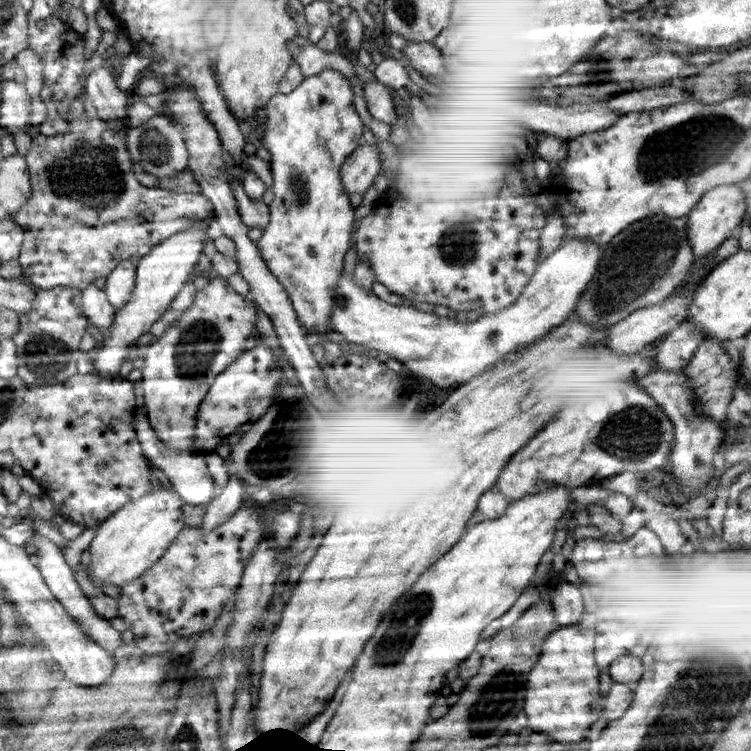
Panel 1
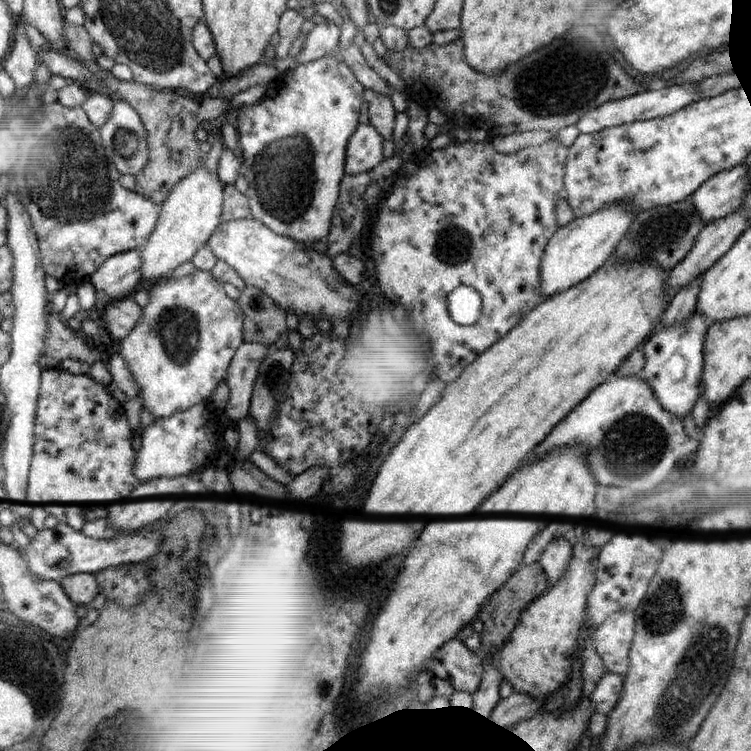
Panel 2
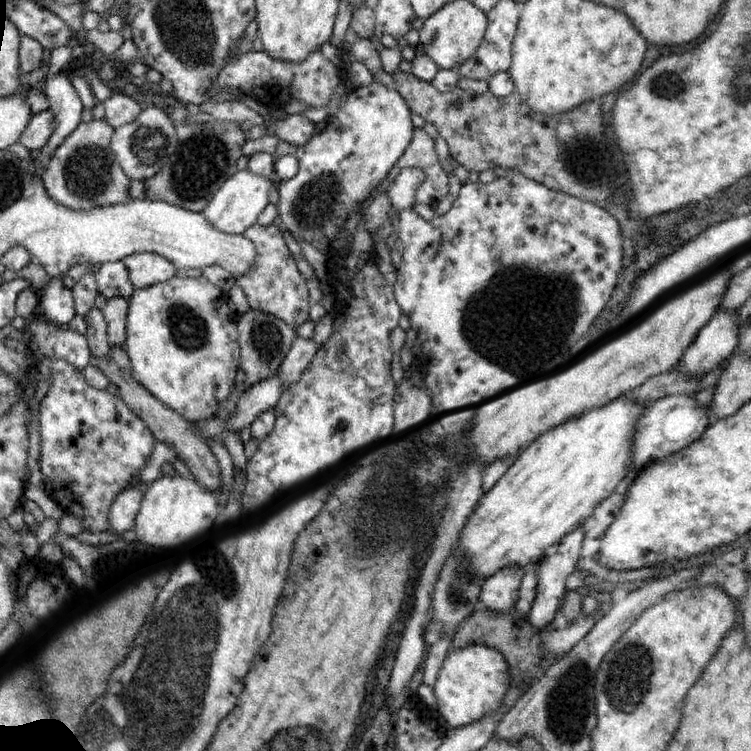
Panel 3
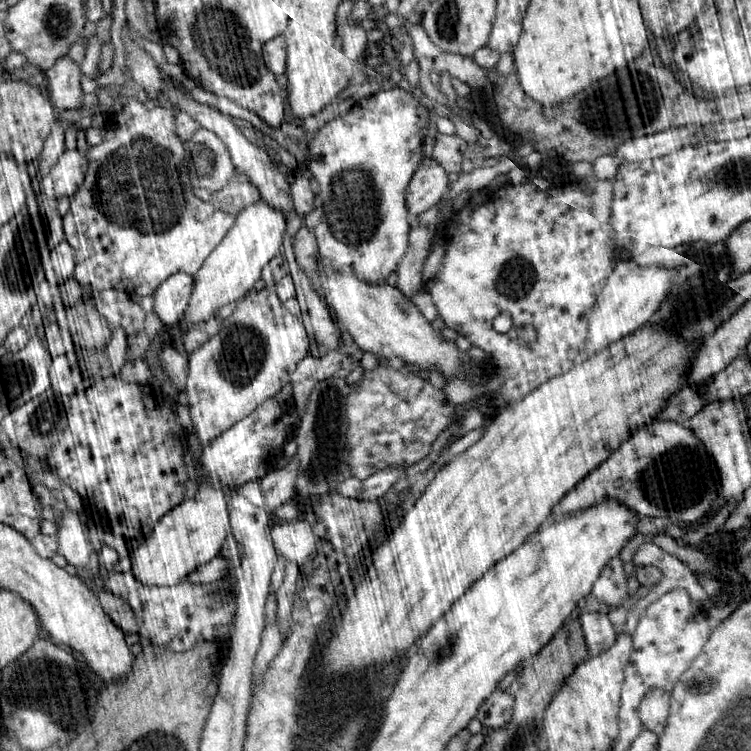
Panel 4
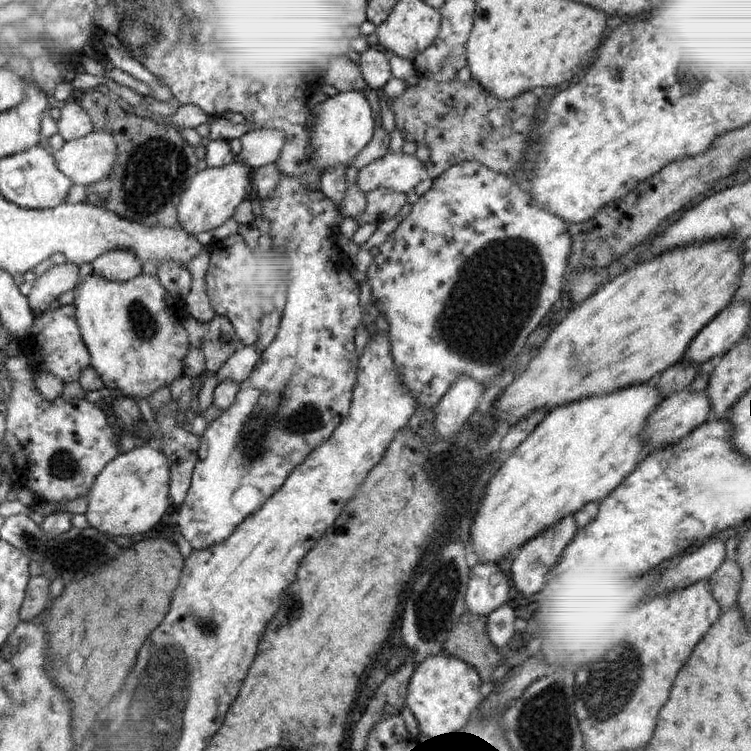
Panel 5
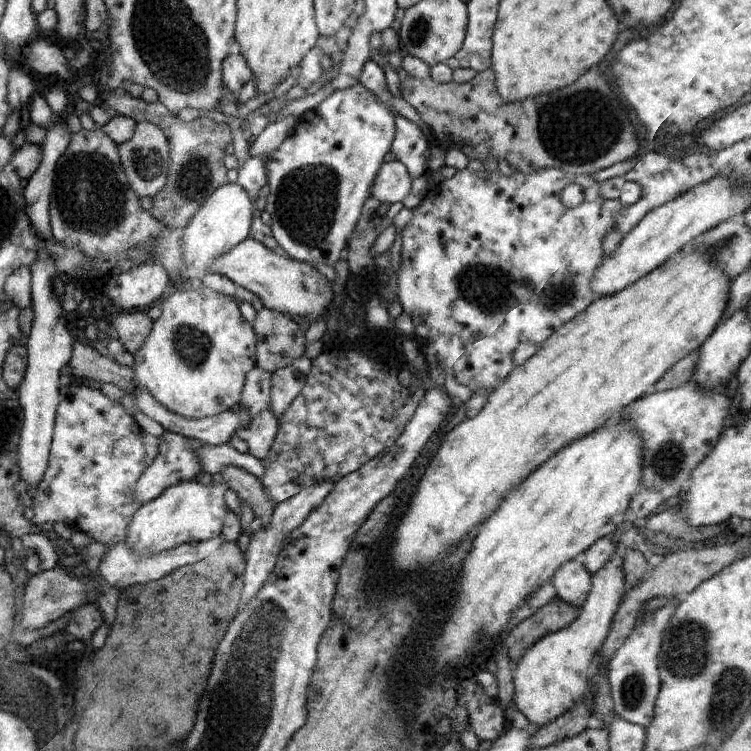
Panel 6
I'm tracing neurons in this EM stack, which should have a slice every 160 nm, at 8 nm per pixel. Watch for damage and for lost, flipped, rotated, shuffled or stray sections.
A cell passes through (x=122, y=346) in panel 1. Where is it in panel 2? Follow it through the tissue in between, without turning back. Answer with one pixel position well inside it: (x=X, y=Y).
(x=195, y=207)

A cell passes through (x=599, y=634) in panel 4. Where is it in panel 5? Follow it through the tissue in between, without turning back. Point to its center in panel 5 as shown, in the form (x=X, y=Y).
(x=487, y=587)

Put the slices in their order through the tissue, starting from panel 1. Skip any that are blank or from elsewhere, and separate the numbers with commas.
1, 4, 2, 6, 3, 5

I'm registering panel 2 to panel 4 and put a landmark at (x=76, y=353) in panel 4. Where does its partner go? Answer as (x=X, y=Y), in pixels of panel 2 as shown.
(x=18, y=351)

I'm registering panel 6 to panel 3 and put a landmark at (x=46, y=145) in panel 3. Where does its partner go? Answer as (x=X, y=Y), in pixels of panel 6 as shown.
(x=36, y=166)

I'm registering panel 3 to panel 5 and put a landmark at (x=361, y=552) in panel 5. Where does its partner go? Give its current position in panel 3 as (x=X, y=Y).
(x=377, y=524)

